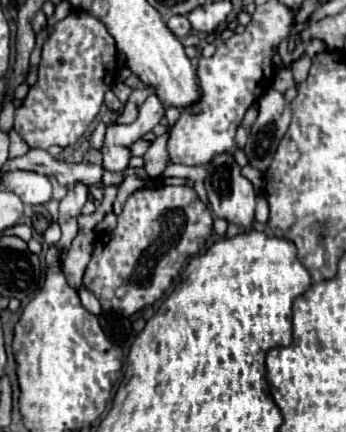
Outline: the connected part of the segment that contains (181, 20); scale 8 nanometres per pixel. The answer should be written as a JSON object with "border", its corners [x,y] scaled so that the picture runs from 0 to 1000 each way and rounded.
{"border":[[[500,37],[483,46],[483,60],[488,69],[512,83],[512,88],[535,88],[546,74],[552,74],[552,56],[535,37]]]}

